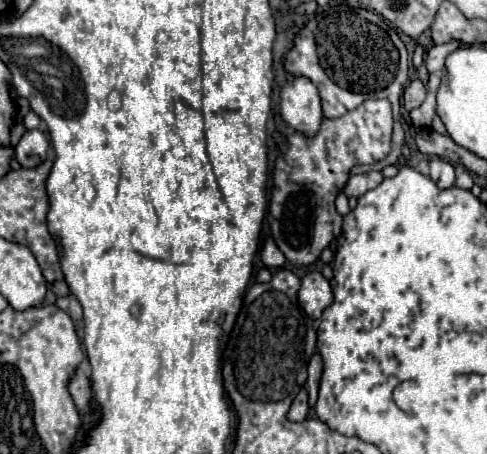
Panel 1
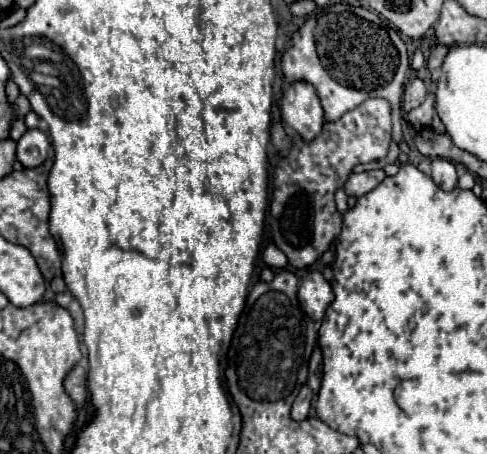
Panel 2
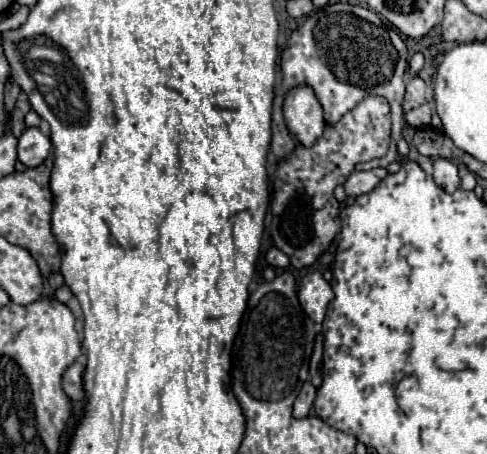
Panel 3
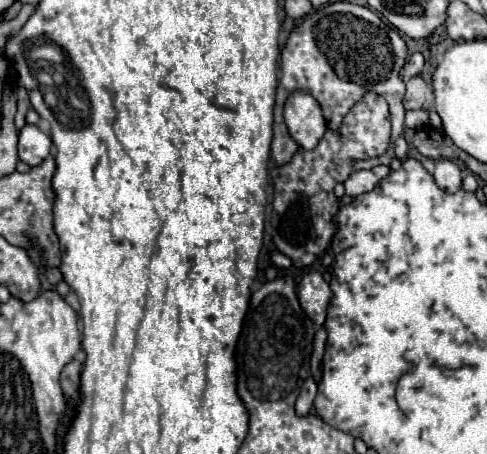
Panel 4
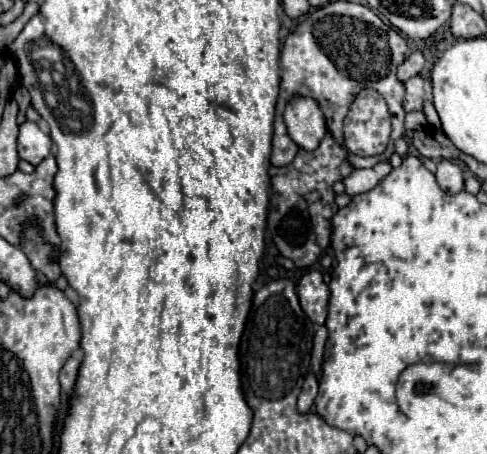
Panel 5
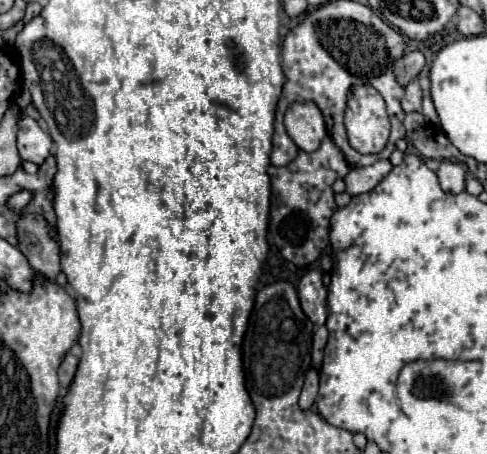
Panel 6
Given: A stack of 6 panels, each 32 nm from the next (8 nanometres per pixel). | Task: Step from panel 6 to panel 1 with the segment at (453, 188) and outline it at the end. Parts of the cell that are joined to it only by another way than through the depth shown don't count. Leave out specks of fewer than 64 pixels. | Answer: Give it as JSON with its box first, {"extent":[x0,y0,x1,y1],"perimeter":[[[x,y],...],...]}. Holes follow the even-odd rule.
{"extent":[430,158,456,188],"perimeter":[[[432,158],[430,160],[430,178],[440,186],[440,188],[452,188],[456,182],[456,172],[454,166],[442,158]]]}

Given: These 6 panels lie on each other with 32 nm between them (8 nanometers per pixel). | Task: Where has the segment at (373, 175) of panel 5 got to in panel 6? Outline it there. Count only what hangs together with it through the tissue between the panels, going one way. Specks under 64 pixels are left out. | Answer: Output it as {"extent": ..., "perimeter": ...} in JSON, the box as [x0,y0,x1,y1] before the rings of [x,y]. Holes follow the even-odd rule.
{"extent":[344,160,392,196],"perimeter":[[[378,160],[378,162],[372,164],[372,166],[352,168],[352,170],[348,172],[348,176],[344,178],[344,182],[346,182],[346,192],[348,192],[350,196],[370,192],[390,170],[392,170],[390,160]]]}

